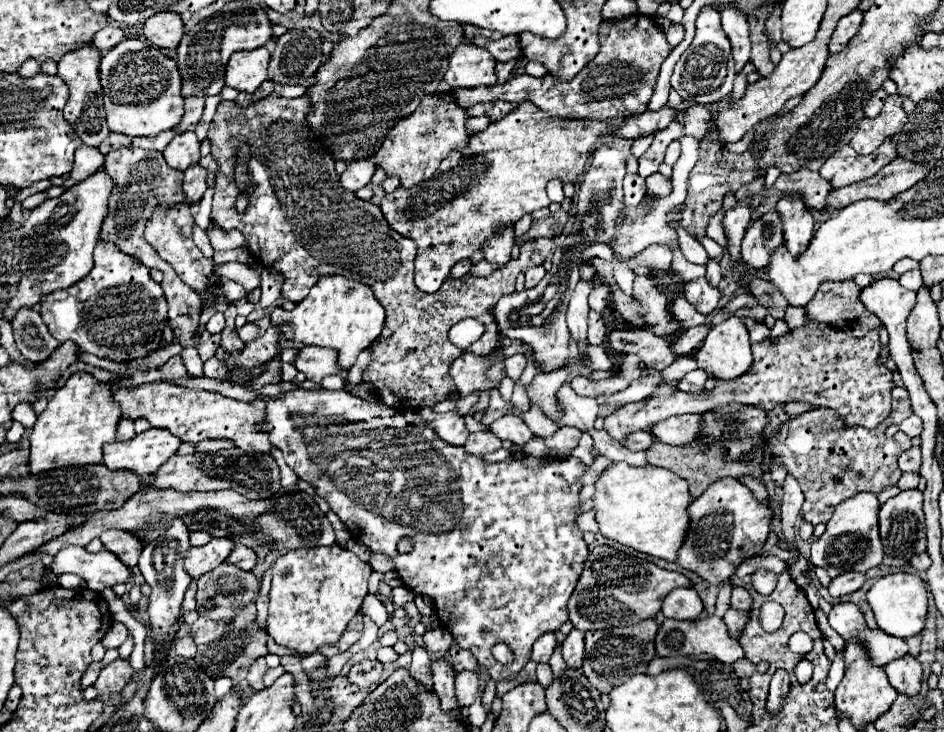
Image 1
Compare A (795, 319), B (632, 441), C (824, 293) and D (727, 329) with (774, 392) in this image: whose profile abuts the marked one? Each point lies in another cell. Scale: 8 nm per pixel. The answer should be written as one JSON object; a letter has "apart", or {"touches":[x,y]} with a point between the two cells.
{"A":{"touches":[799,327]},"B":{"touches":[631,433]},"C":{"touches":[827,323]},"D":{"touches":[743,373]}}

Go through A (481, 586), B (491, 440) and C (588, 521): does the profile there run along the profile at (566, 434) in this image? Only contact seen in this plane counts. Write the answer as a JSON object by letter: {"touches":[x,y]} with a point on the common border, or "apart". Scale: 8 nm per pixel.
{"A":{"touches":[559,458]},"B":"apart","C":"apart"}

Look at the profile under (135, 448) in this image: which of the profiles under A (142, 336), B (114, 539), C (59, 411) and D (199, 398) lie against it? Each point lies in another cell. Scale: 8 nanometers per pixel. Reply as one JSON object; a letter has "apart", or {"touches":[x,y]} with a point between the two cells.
{"A":"apart","B":"apart","C":{"touches":[102,448]},"D":{"touches":[170,431]}}

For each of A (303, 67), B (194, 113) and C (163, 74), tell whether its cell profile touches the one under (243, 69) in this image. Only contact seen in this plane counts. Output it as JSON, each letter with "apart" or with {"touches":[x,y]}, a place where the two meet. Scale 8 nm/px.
{"A":{"touches":[268,63]},"B":"apart","C":"apart"}

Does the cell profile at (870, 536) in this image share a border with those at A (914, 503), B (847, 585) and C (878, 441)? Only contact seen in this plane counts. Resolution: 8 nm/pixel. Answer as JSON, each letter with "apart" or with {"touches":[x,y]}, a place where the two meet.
{"A":{"touches":[878,532]},"B":{"touches":[849,571]},"C":{"touches":[849,498]}}

